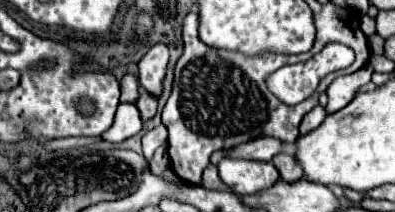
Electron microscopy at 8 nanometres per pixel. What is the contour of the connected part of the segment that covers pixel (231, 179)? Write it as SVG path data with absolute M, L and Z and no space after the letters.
M222 158L218 162L218 174L222 182L238 196L254 194L274 186L280 178L272 162L240 160L240 158Z

